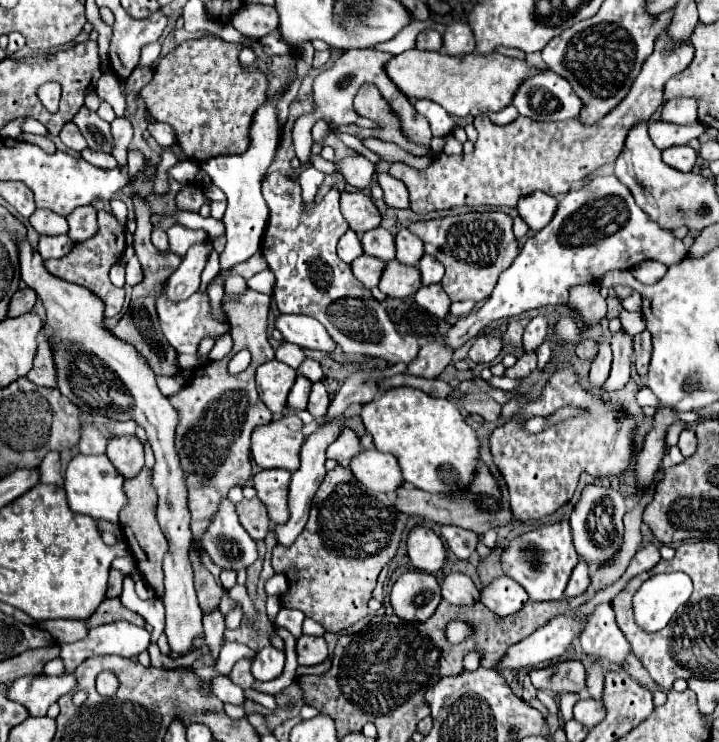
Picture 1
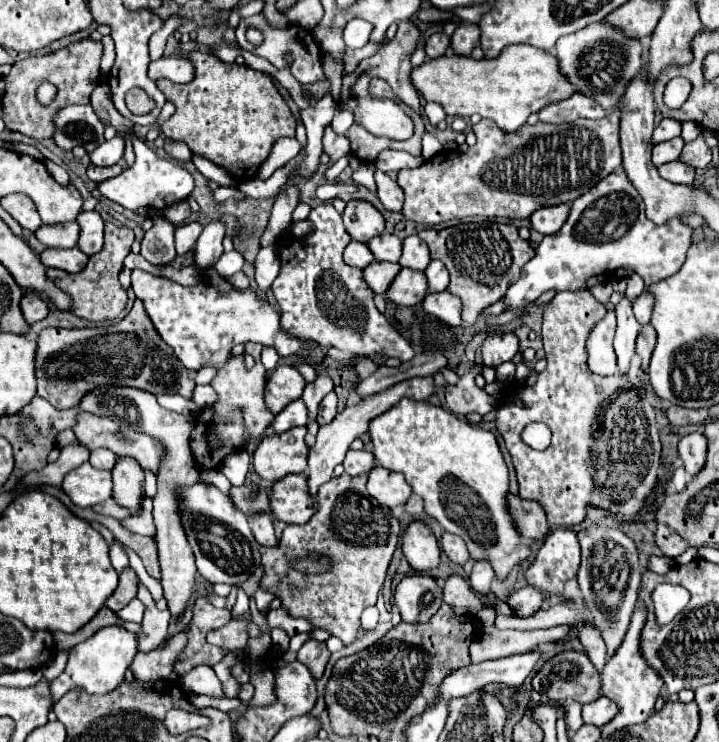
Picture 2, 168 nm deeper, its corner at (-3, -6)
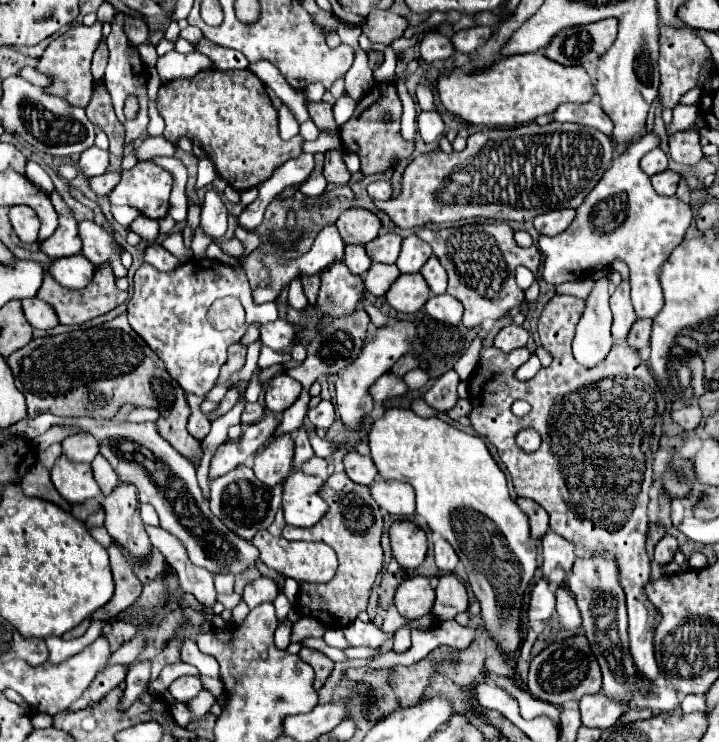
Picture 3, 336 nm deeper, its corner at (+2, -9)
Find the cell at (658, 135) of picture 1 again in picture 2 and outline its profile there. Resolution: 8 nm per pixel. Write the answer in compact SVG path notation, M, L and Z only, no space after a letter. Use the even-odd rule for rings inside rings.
M676 137L676 139L670 139L670 141L654 145L654 151L652 151L654 165L658 167L662 163L676 161L680 157L680 153L682 153L682 147L684 147L684 139L682 137Z

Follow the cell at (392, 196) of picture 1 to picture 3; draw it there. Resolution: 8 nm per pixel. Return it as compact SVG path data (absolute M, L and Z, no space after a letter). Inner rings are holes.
M379 180L379 182L371 182L367 186L367 192L373 200L389 200L393 196L393 186L389 180Z

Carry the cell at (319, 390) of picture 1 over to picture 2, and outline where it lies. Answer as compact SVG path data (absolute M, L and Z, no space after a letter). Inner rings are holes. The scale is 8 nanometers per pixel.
M330 391L330 393L322 399L322 405L318 407L318 417L316 417L316 421L318 421L320 425L326 425L326 423L330 423L334 417L336 417L336 393Z

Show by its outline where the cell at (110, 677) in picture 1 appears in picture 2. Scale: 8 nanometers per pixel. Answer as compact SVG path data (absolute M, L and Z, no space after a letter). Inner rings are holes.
M118 625L102 627L88 641L82 641L74 649L68 649L68 665L66 665L64 673L50 683L54 701L58 701L74 685L86 687L88 693L112 691L116 685L120 685L124 681L124 673L126 673L126 669L132 663L136 653L138 653L138 635L136 633L130 633L130 631L126 631L124 627L118 627Z

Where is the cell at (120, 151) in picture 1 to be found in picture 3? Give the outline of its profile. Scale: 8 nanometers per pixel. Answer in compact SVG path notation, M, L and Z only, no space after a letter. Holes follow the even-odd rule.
M91 146L81 154L79 168L87 178L103 174L107 170L107 166L109 166L109 152L99 150L97 146Z

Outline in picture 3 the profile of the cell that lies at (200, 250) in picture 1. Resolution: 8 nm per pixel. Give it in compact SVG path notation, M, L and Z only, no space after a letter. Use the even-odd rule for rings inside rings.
M207 190L201 206L201 228L211 238L221 238L227 230L227 208L215 190Z

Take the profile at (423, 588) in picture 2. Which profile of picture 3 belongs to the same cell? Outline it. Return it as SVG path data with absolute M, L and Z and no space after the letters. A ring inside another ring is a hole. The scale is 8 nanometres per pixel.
M411 576L401 582L395 592L395 606L401 616L415 620L431 612L435 602L435 590L427 576Z

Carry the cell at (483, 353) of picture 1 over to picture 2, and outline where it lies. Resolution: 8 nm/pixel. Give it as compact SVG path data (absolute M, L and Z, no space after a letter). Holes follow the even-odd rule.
M514 333L488 335L482 343L482 359L486 367L498 367L518 353L518 337Z

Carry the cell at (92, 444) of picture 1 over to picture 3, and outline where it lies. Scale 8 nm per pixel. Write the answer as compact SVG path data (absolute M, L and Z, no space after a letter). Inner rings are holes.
M101 454L91 462L91 466L93 466L95 480L97 480L97 484L99 484L101 492L103 492L103 496L109 496L109 494L113 492L113 488L119 484L117 474L113 472L111 464L109 464Z

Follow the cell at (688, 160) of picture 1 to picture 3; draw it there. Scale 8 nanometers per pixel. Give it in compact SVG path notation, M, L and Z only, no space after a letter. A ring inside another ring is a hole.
M665 170L665 172L659 172L651 178L651 184L653 184L653 190L659 194L659 196L673 196L677 192L677 182L679 182L679 174L677 172L671 172L671 170Z

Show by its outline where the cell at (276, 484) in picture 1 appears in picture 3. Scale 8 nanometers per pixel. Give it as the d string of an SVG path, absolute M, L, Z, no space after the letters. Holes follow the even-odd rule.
M299 470L291 472L283 488L283 514L287 524L313 526L325 516L329 506L325 506L325 500L319 496L321 484L325 484L323 478Z

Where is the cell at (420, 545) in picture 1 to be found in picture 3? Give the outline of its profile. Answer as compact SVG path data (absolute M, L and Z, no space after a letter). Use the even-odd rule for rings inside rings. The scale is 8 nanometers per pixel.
M411 520L393 522L389 528L389 540L391 540L393 558L399 562L401 568L413 570L425 560L427 536Z

